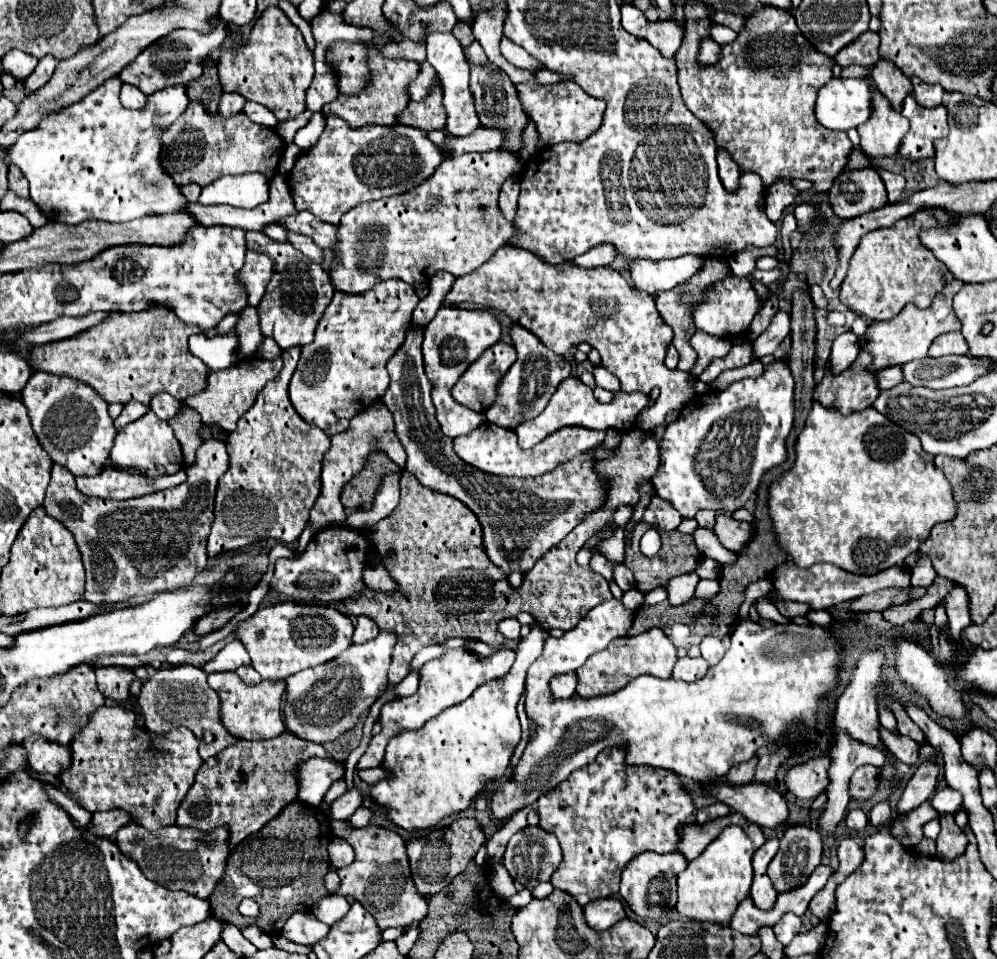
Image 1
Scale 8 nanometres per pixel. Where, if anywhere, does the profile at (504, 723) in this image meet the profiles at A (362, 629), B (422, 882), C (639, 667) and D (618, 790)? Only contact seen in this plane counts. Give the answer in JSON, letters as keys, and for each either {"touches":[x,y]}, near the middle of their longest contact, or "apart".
{"A":"apart","B":{"touches":[433,828]},"C":"apart","D":"apart"}

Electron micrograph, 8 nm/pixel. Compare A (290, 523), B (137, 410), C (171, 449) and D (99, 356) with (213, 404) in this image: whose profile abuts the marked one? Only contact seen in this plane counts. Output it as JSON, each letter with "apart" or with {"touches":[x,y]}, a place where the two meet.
{"A":{"touches":[259,394]},"B":"apart","C":"apart","D":{"touches":[201,390]}}

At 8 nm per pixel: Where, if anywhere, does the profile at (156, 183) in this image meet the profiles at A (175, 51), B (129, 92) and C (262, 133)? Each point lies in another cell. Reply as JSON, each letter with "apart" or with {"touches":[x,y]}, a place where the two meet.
{"A":{"touches":[166,87]},"B":{"touches":[127,107]},"C":{"touches":[163,146]}}

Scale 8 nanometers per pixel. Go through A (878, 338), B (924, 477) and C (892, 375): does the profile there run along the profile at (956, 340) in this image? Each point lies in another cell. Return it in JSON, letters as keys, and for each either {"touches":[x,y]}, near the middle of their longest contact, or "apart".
{"A":{"touches":[940,335]},"B":"apart","C":"apart"}

